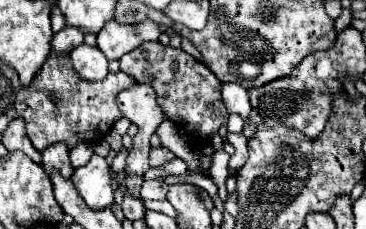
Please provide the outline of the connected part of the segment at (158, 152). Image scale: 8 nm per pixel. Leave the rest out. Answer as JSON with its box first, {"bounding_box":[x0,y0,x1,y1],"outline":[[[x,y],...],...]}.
{"bounding_box":[149,147,175,167],"outline":[[[153,147],[151,155],[149,155],[149,165],[151,167],[163,167],[163,165],[167,165],[173,159],[175,159],[175,155],[169,149],[165,149],[165,147]]]}

